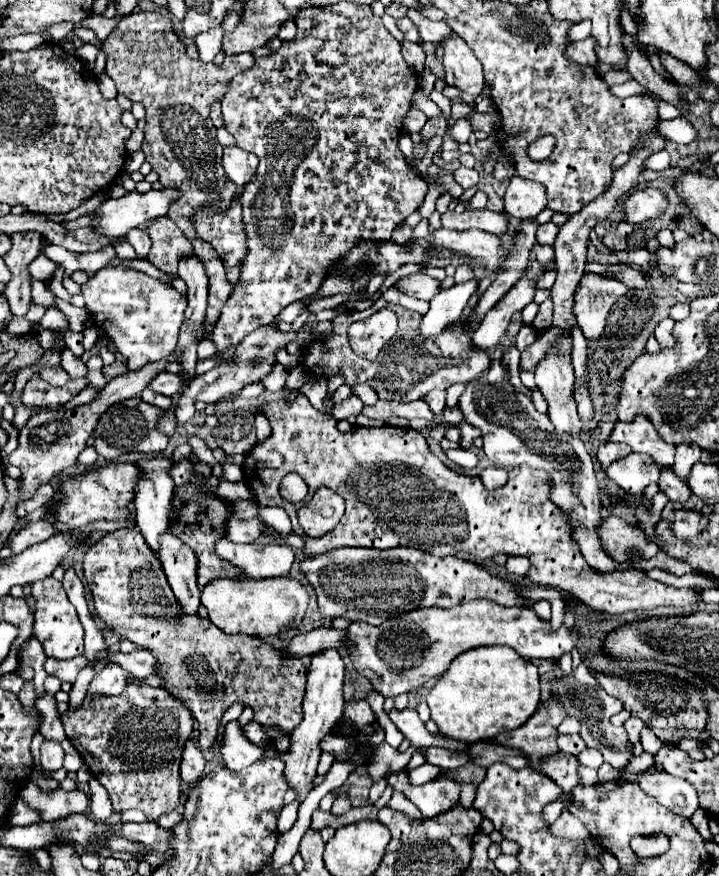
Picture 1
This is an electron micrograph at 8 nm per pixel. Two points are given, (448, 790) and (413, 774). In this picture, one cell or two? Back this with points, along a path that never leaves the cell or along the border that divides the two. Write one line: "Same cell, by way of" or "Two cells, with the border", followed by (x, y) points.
Two cells, with the border (406, 771), (409, 782), (415, 786), (425, 785), (444, 774)

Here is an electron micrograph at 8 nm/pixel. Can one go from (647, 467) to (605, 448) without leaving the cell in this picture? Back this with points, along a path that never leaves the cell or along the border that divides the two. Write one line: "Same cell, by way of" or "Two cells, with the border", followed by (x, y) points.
Two cells, with the border (605, 468), (608, 468), (612, 463), (615, 463), (616, 461), (619, 461), (620, 459), (623, 459), (624, 457), (631, 455), (633, 452)

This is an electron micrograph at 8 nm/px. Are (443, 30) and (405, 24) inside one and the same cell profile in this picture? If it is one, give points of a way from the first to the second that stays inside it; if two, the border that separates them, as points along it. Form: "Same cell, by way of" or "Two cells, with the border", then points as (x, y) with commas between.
Two cells, with the border (407, 16), (413, 21), (413, 24), (417, 26), (417, 30), (419, 30), (419, 36), (421, 37), (421, 41)

